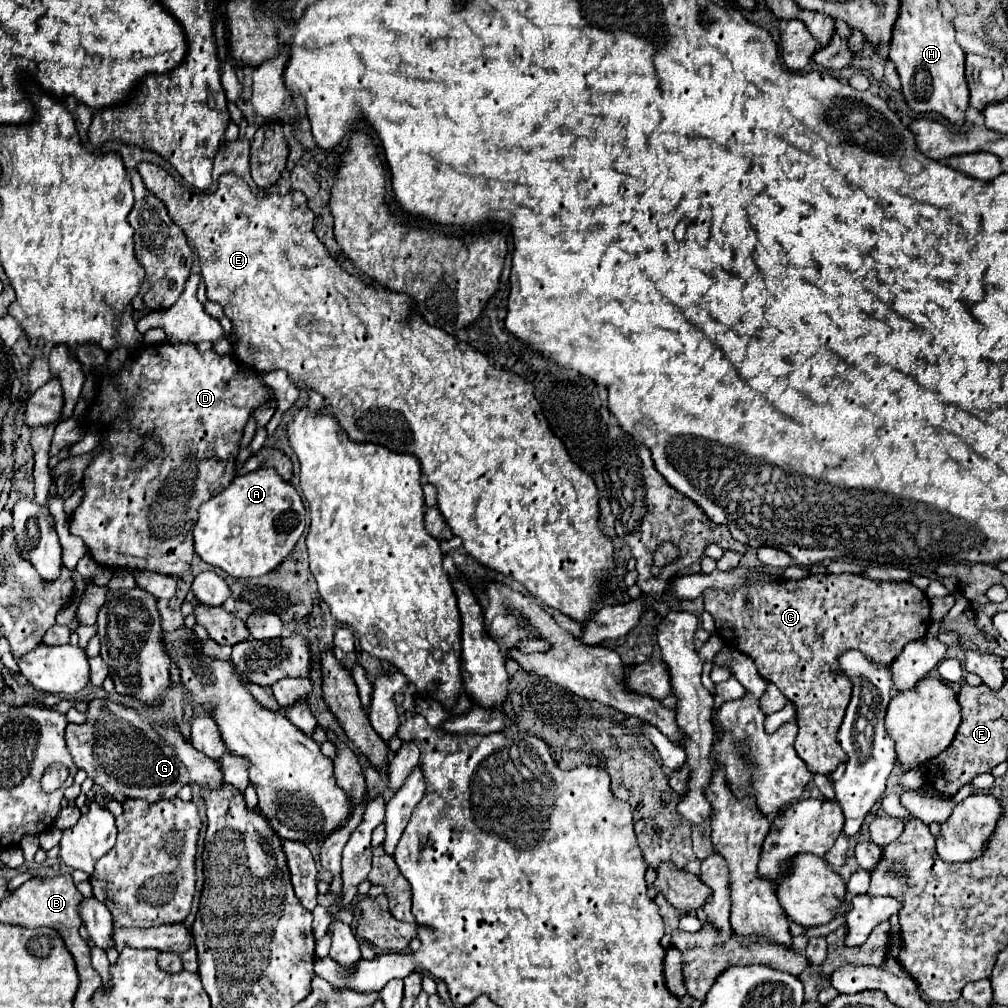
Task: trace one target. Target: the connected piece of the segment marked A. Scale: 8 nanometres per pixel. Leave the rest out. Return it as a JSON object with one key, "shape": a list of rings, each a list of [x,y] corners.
{"shape":[[[272,468],[236,476],[234,482],[200,506],[194,528],[194,550],[210,566],[234,578],[254,578],[272,572],[296,546],[304,532],[306,508],[300,494]]]}

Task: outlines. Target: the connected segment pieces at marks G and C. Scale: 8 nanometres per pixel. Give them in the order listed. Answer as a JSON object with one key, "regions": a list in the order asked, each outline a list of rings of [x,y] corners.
{"regions":[[[[106,700],[90,702],[86,724],[68,724],[66,742],[76,766],[86,770],[88,778],[104,788],[108,796],[124,792],[128,798],[140,798],[152,804],[174,798],[176,792],[190,782],[212,790],[224,784],[220,762],[188,744],[174,724],[158,724],[136,712],[130,712],[130,718],[118,720],[114,714],[106,712]]],[[[812,574],[812,576],[806,576],[802,580],[784,580],[784,582],[760,582],[760,584],[744,584],[744,588],[734,588],[732,592],[724,592],[724,590],[712,590],[708,588],[708,592],[702,594],[704,596],[704,608],[712,614],[714,622],[716,622],[716,634],[724,640],[726,646],[730,648],[736,648],[744,654],[748,654],[760,676],[772,684],[778,686],[778,690],[796,706],[796,724],[798,724],[798,736],[796,736],[796,752],[798,756],[806,762],[808,770],[812,774],[824,774],[824,776],[830,776],[838,764],[846,762],[846,752],[836,744],[834,736],[838,732],[844,718],[845,710],[848,706],[848,700],[850,700],[850,692],[852,692],[852,684],[850,680],[840,672],[840,666],[838,666],[838,656],[844,654],[844,650],[860,650],[864,652],[864,656],[868,656],[868,660],[876,662],[876,664],[892,664],[896,660],[896,656],[902,652],[902,646],[906,646],[908,642],[912,640],[918,640],[924,637],[927,633],[927,629],[932,623],[930,617],[930,602],[926,598],[926,594],[922,590],[918,590],[916,586],[912,586],[910,582],[874,582],[874,580],[868,580],[860,574]]]]}

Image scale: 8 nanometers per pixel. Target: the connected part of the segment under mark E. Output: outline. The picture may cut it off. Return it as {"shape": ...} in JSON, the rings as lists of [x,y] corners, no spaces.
{"shape":[[[140,162],[138,174],[146,188],[156,194],[168,208],[168,214],[172,216],[172,222],[178,224],[184,234],[190,238],[192,246],[196,248],[198,262],[200,262],[200,274],[206,284],[206,298],[212,302],[218,302],[224,308],[224,314],[230,318],[232,328],[238,334],[238,346],[236,346],[236,358],[246,364],[248,368],[256,372],[270,372],[276,368],[282,368],[288,372],[292,382],[304,382],[306,388],[316,390],[326,400],[330,400],[330,412],[336,416],[340,426],[348,432],[352,440],[358,442],[374,442],[382,444],[390,450],[400,450],[406,454],[412,454],[420,460],[422,474],[426,476],[426,482],[436,488],[436,506],[440,514],[444,516],[446,524],[454,532],[454,536],[462,538],[464,550],[478,560],[482,566],[496,570],[508,578],[514,578],[520,582],[530,594],[540,598],[546,606],[560,610],[562,614],[570,616],[572,620],[584,622],[588,618],[590,608],[598,602],[600,596],[600,582],[606,572],[614,568],[612,564],[612,542],[608,536],[602,534],[598,528],[598,490],[588,472],[584,472],[580,466],[572,462],[568,456],[564,444],[560,438],[556,438],[542,414],[540,404],[534,398],[534,386],[520,378],[518,374],[510,370],[496,370],[488,364],[484,364],[484,354],[474,350],[470,344],[456,340],[452,334],[430,326],[416,308],[412,308],[412,298],[404,296],[400,292],[388,292],[386,288],[374,288],[366,284],[360,278],[354,278],[346,270],[340,268],[340,264],[328,254],[326,246],[316,238],[314,234],[314,214],[306,204],[306,196],[302,192],[288,192],[284,196],[280,194],[268,194],[258,196],[250,190],[250,186],[238,178],[236,174],[222,174],[220,184],[214,192],[198,192],[188,189],[177,182],[164,168],[152,162]]]}

